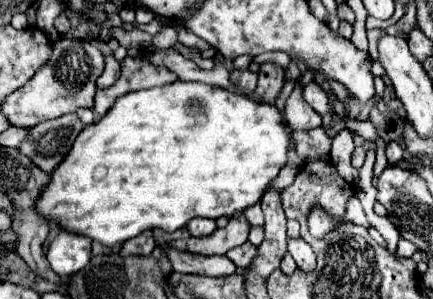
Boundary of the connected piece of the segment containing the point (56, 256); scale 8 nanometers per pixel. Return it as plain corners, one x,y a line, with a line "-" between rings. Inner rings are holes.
61,232
51,242
47,260
59,276
71,276
71,272
79,272
89,264
91,240
85,236
73,236
69,232

